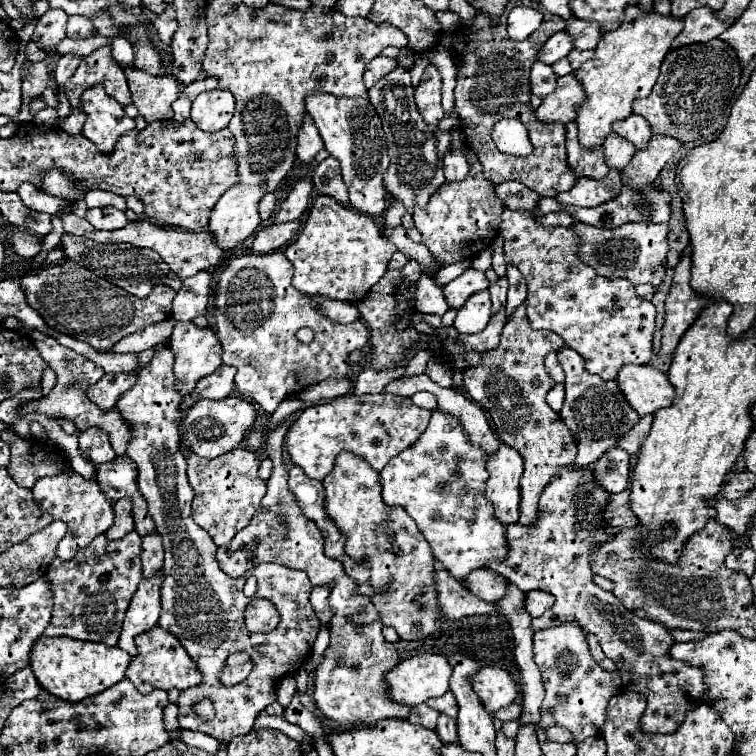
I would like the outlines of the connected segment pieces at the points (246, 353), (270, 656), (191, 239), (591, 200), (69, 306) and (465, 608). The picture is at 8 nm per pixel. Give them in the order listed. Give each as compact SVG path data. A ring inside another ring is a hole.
M270 252L270 254L244 254L244 256L232 256L228 264L220 270L214 286L214 330L222 342L224 348L224 364L236 366L236 390L242 398L256 404L264 412L272 414L278 404L290 396L300 394L312 384L318 384L328 378L344 378L348 374L348 354L352 350L364 348L368 342L368 328L362 320L354 320L350 324L334 324L332 320L326 320L324 316L318 316L314 308L310 308L310 298L304 292L298 292L290 280L292 280L294 268L286 260L282 252ZM300 328L312 328L314 340L310 344L302 344L296 338L296 332Z
M158 344L150 364L138 372L134 388L124 392L116 406L122 416L130 420L130 426L134 426L134 440L130 442L128 452L138 466L138 488L148 502L148 512L164 546L164 584L160 590L162 612L158 624L182 642L204 676L202 684L196 686L198 692L180 694L178 722L184 730L204 732L228 742L234 736L248 734L254 718L276 700L278 680L302 668L302 660L312 652L320 622L310 608L308 596L312 586L304 572L290 570L280 564L260 564L248 574L232 578L220 570L216 560L218 546L208 532L192 520L192 488L186 478L186 458L180 452L178 432L178 422L182 418L178 406L182 402L182 394L176 390L172 366L174 354L166 344ZM246 576L256 576L256 596L268 598L280 614L280 624L270 634L252 634L244 626L244 608L250 604L250 598L242 592ZM234 652L246 652L252 658L254 668L244 682L224 686L220 682L220 674L226 658ZM202 698L212 700L216 708L216 716L212 720L190 716L194 712L194 704Z
M72 212L64 214L62 222L64 222L64 232L74 234L74 236L86 236L86 238L98 240L102 244L128 242L128 244L134 244L134 246L140 246L140 248L150 248L150 250L158 252L162 256L162 260L170 266L170 270L174 274L178 274L180 278L192 276L198 270L210 270L210 268L218 266L222 262L222 256L224 256L222 248L214 240L214 236L206 230L188 232L188 230L180 230L180 228L172 228L172 226L158 226L158 224L148 222L148 220L136 220L136 222L128 222L126 228L120 228L120 230L114 230L114 232L102 232L102 230L92 228L84 218L78 218Z
M610 170L602 180L594 178L578 178L576 186L564 194L556 196L556 202L562 206L598 206L606 200L612 200L620 192L620 172Z
M76 262L54 264L48 268L38 268L22 280L22 288L28 296L28 304L50 324L50 328L68 334L76 340L88 342L100 352L108 352L118 340L134 334L146 326L166 320L172 312L172 298L176 290L158 284L146 298L130 296L124 288L114 286L110 280L96 276L94 272L80 268Z
M436 560L436 586L440 596L438 598L440 608L446 614L446 618L458 620L474 614L500 614L498 604L478 600L472 592L468 592L468 588L454 580L438 560Z

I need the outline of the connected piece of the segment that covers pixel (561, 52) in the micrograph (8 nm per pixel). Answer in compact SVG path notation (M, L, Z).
M566 30L556 32L546 40L546 44L538 52L538 60L544 64L554 64L556 60L568 56L568 52L574 48L574 42Z

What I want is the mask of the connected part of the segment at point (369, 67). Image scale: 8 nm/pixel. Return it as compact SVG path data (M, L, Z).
M376 56L372 62L366 64L366 72L364 72L364 84L366 84L366 88L372 88L382 76L392 72L396 66L398 66L396 60L386 58L386 56Z

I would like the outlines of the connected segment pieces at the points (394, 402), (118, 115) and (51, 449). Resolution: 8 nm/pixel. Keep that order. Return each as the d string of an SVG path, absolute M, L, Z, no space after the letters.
M344 394L324 404L308 406L300 412L296 422L288 428L286 444L290 458L306 476L322 480L334 470L340 452L352 452L364 458L376 472L380 472L390 458L412 446L426 430L432 412L416 406L410 398L396 394Z
M92 86L82 94L82 110L88 116L82 136L92 140L102 154L114 152L114 144L120 140L120 136L124 136L126 132L130 132L134 128L134 120L130 116L126 116L122 104L118 104L112 96L108 96L102 86Z
M12 430L6 432L6 440L10 440L12 448L8 472L22 488L32 488L38 478L54 476L54 472L68 468L68 460L58 454L54 444L38 442L34 438L22 440Z

